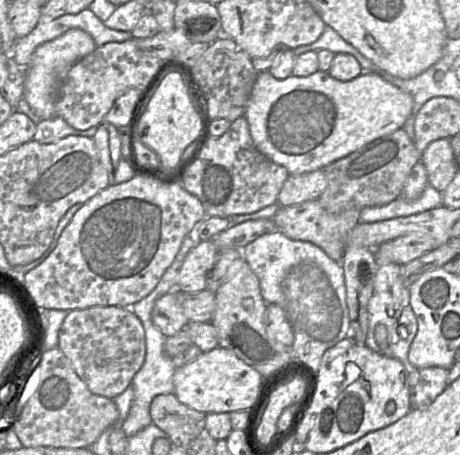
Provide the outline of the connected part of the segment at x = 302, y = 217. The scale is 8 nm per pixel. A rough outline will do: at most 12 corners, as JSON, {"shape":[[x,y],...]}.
{"shape":[[319,200],[279,207],[276,229],[341,263],[361,208],[330,213]]}

